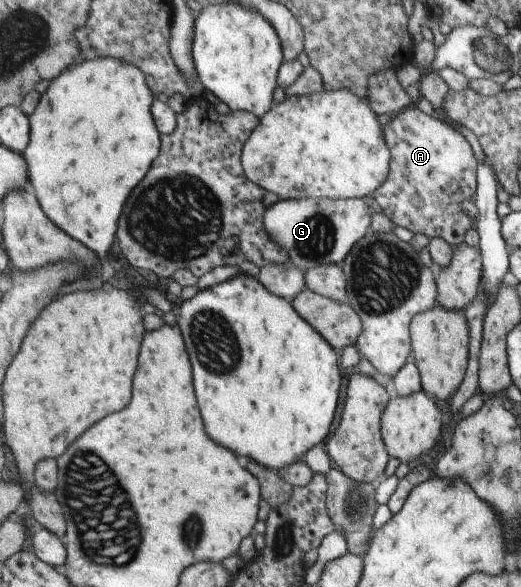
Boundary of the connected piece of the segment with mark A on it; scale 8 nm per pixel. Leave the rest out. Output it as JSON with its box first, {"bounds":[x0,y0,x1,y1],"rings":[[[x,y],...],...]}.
{"bounds":[371,106,479,247],"rings":[[[410,106],[393,115],[391,121],[383,127],[384,136],[392,151],[391,173],[388,180],[372,194],[371,198],[377,201],[383,214],[393,224],[407,228],[413,234],[444,238],[453,247],[462,246],[472,226],[472,218],[462,208],[462,202],[474,199],[479,189],[479,162],[471,142],[468,142],[466,136],[452,125],[445,123],[434,114],[425,114],[416,106]]]}

